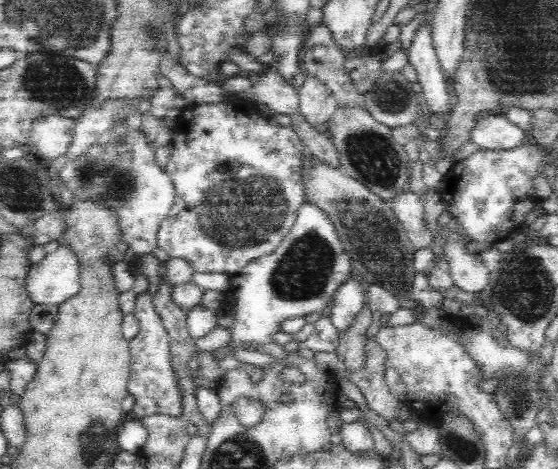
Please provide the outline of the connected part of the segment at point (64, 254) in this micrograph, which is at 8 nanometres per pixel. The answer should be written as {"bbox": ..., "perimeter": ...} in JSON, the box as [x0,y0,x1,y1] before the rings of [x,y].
{"bbox":[26,243,80,305],"perimeter":[[[60,243],[55,253],[32,265],[26,291],[36,305],[62,305],[80,289],[80,266],[75,252]]]}

